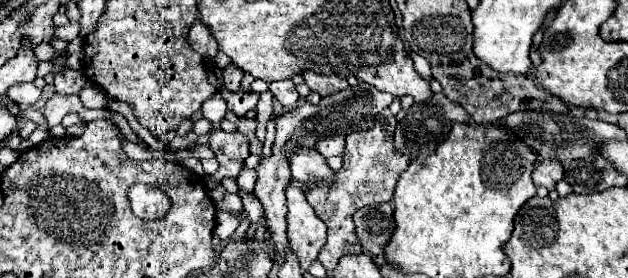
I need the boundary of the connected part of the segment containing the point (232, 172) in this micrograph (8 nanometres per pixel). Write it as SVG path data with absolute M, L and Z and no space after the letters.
M211 130L209 132L209 148L213 150L215 158L219 162L219 170L215 174L204 177L208 194L221 178L225 178L225 176L237 178L239 176L239 172L243 168L243 160L249 156L249 140L237 130L235 132Z

